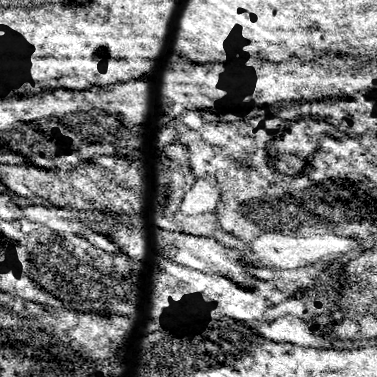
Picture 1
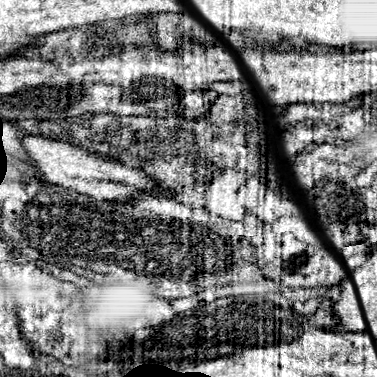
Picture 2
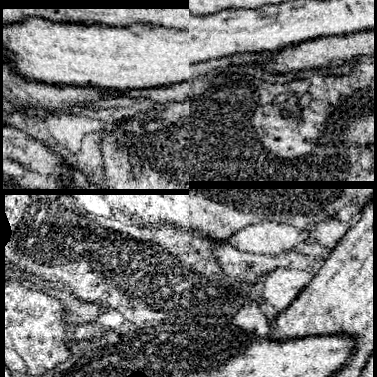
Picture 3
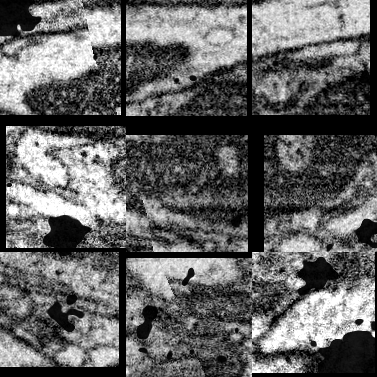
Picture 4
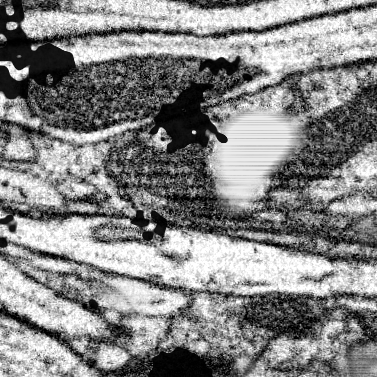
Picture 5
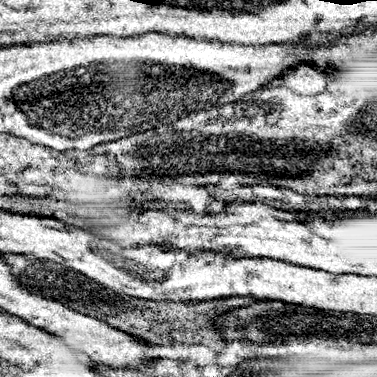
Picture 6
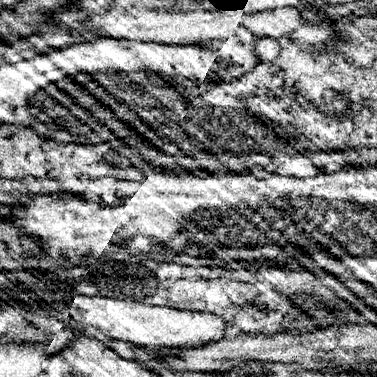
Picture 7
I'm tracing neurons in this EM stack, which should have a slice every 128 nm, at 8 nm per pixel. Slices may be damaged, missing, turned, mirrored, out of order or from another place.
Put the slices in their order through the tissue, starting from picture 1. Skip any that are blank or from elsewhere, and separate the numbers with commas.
1, 2, 3, 4, 5, 6, 7

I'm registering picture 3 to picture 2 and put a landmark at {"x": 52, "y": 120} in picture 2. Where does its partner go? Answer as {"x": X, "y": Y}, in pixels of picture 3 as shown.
{"x": 39, "y": 129}

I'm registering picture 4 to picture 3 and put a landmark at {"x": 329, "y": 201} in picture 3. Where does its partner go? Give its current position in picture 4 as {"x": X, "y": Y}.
{"x": 348, "y": 211}

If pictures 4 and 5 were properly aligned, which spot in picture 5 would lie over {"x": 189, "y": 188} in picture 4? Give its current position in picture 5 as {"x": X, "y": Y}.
{"x": 197, "y": 189}

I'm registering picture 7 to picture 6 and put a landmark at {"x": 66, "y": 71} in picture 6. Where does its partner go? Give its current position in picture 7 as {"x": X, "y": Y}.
{"x": 67, "y": 79}

